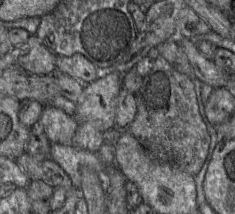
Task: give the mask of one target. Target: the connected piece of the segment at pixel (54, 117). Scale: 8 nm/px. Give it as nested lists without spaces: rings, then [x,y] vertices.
[[[45,106],[38,124],[42,126],[51,144],[65,146],[72,146],[72,139],[79,126],[73,116],[52,106]]]

